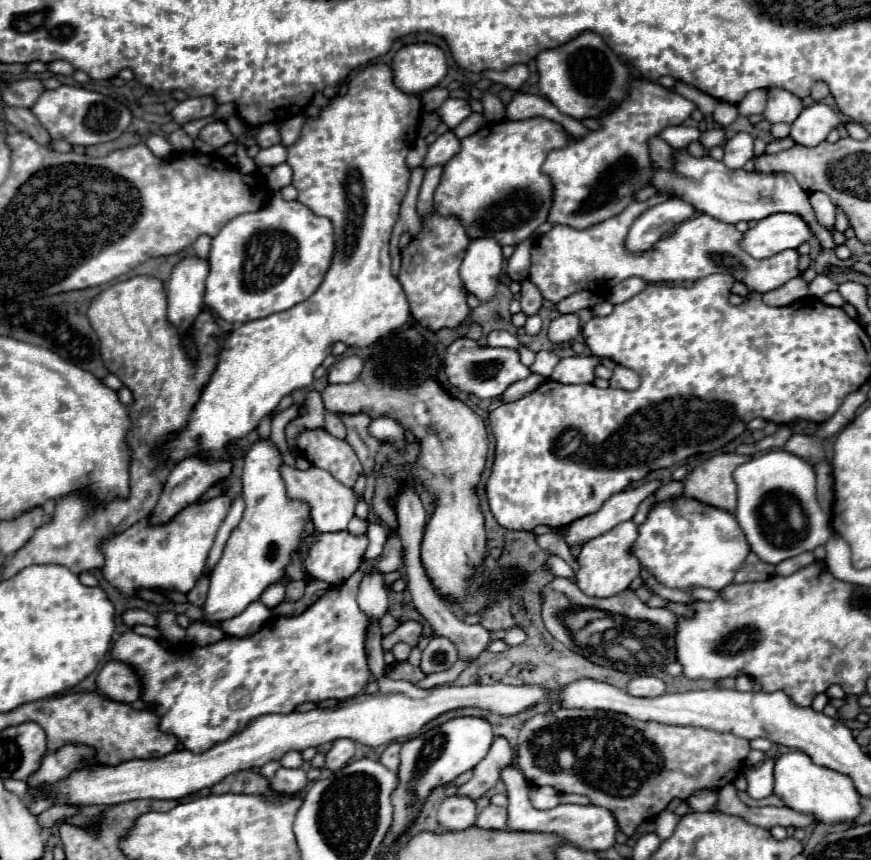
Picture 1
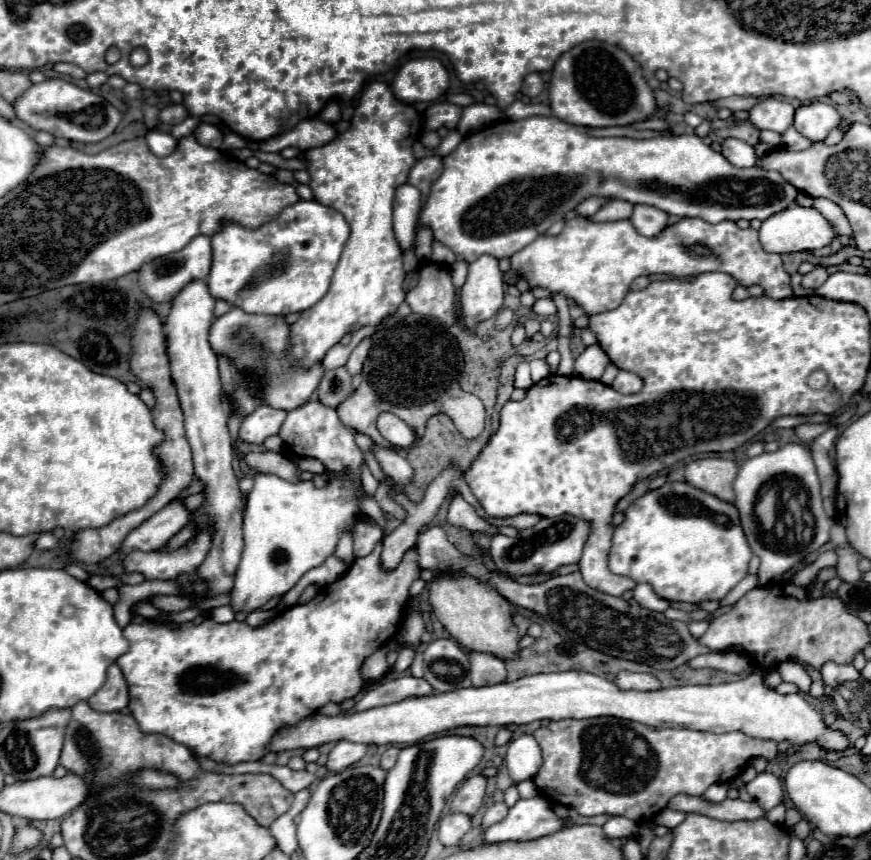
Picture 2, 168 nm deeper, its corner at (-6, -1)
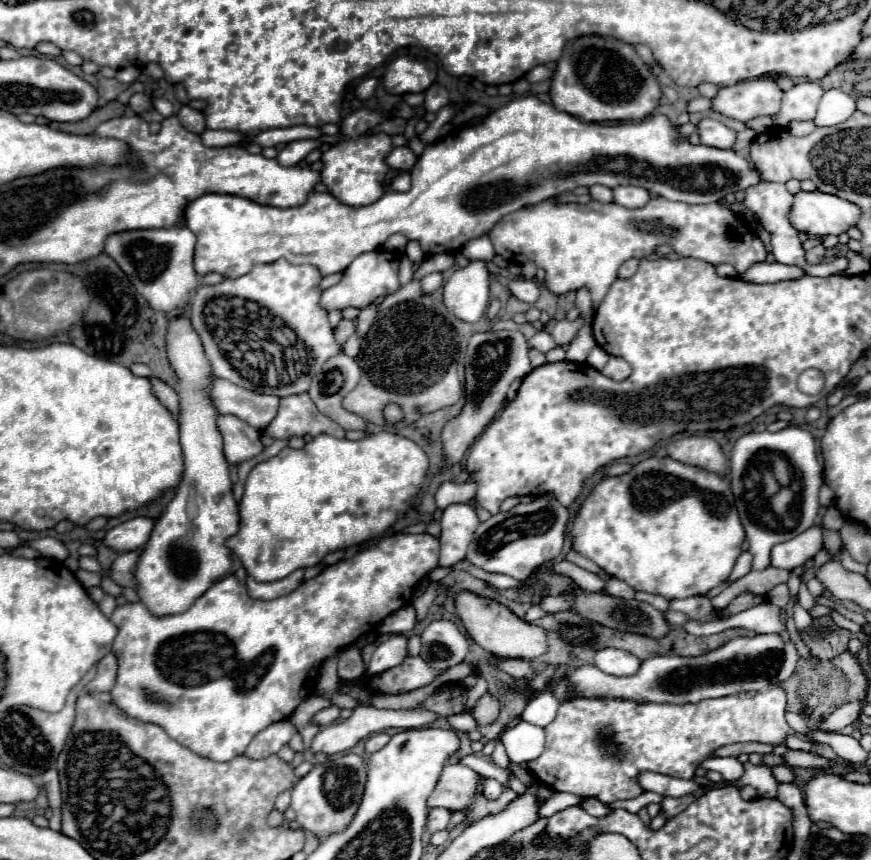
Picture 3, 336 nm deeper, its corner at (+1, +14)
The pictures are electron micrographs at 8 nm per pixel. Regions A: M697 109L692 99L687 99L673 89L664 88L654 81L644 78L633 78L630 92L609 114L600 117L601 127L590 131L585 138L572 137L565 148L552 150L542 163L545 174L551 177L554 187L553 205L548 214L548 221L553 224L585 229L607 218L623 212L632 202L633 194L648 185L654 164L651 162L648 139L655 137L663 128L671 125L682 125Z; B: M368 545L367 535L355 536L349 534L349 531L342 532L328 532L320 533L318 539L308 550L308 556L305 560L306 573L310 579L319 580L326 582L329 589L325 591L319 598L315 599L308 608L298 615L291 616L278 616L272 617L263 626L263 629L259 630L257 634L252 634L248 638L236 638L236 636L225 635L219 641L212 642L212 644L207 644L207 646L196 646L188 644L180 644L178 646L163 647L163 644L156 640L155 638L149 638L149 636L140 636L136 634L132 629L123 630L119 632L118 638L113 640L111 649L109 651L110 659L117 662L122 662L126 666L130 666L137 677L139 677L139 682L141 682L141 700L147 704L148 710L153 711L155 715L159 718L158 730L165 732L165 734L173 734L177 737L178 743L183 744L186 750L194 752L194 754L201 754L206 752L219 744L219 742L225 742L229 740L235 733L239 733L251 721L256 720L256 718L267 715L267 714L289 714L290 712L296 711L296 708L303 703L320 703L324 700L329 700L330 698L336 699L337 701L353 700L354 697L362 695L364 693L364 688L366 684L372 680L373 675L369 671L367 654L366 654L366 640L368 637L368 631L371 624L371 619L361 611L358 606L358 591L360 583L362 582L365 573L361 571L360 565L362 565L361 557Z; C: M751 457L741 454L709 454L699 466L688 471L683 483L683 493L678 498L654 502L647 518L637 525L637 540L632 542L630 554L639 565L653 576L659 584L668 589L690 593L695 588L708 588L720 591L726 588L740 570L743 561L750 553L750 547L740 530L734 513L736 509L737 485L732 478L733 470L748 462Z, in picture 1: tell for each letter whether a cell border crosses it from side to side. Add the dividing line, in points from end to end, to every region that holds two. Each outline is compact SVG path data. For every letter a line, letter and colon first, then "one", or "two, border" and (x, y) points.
A: one
B: two, border (359, 568), (340, 584), (329, 588)
C: two, border (682, 495), (685, 494), (689, 497), (697, 498), (700, 501), (733, 513)

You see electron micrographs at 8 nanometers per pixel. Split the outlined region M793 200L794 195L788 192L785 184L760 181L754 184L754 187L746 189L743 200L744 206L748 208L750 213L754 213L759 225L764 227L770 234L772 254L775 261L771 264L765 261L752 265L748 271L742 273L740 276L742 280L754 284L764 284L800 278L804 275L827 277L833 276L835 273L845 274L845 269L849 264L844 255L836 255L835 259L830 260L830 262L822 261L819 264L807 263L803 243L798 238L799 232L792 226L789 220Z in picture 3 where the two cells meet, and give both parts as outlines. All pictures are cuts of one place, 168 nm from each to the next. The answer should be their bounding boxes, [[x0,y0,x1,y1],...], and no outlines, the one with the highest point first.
[[744,181,849,277],[740,261,805,284]]

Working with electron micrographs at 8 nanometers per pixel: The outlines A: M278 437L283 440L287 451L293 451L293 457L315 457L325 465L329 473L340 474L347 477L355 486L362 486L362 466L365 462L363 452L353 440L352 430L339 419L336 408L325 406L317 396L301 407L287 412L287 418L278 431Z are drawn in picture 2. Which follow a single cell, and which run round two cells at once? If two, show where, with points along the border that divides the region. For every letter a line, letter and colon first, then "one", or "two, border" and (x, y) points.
A: one

